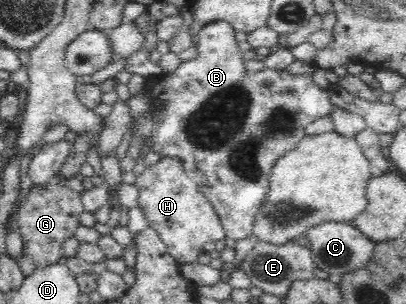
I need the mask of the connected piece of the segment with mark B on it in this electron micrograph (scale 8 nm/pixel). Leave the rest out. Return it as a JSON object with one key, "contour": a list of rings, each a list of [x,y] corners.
{"contour":[[[219,20],[206,24],[196,35],[197,56],[193,60],[183,61],[183,64],[177,70],[168,72],[160,77],[146,79],[144,92],[147,98],[149,98],[150,109],[145,111],[142,117],[136,120],[136,125],[132,128],[132,136],[141,136],[142,146],[150,144],[150,150],[161,154],[163,157],[179,159],[182,162],[183,170],[189,175],[189,178],[193,179],[195,184],[199,185],[201,192],[205,194],[206,199],[213,205],[213,209],[215,209],[215,213],[219,216],[222,227],[226,232],[226,237],[238,241],[253,234],[255,216],[259,214],[265,195],[270,189],[270,174],[273,165],[279,160],[279,157],[282,157],[286,152],[296,147],[296,144],[305,136],[304,130],[308,124],[322,116],[328,115],[335,106],[330,101],[329,88],[322,89],[317,86],[312,80],[312,75],[295,76],[291,75],[287,70],[279,72],[269,68],[257,72],[247,70],[244,58],[245,52],[239,49],[235,40],[235,30],[227,21]]]}

